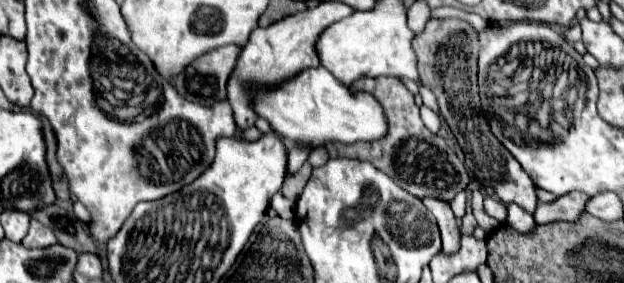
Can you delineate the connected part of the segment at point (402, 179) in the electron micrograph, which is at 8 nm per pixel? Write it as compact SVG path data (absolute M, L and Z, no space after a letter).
M364 78L352 84L354 92L372 92L380 106L384 108L384 116L388 116L388 136L374 140L372 144L328 144L328 154L332 158L358 158L370 162L374 168L390 176L400 188L414 194L416 198L438 198L450 202L460 190L464 190L470 182L466 166L460 158L448 148L448 144L434 136L424 122L420 120L418 106L414 102L414 94L398 80L398 78Z

